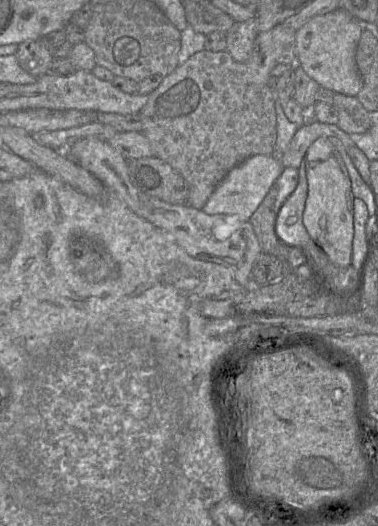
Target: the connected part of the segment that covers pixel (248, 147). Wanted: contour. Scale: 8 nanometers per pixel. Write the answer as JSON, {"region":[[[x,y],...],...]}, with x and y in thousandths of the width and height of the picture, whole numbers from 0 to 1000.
{"region":[[[735,46],[712,59],[685,63],[664,106],[651,118],[624,118],[603,97],[561,99],[534,95],[508,105],[487,122],[471,125],[455,139],[431,148],[423,162],[392,181],[389,196],[368,211],[376,232],[376,251],[394,266],[415,298],[444,310],[492,344],[500,356],[500,376],[495,388],[519,397],[534,397],[566,363],[569,356],[593,340],[603,327],[672,295],[720,295],[728,285],[733,262],[733,222],[728,211],[730,179],[712,163],[712,146],[720,131],[735,122],[780,124],[783,120],[783,59],[767,51]]]}

